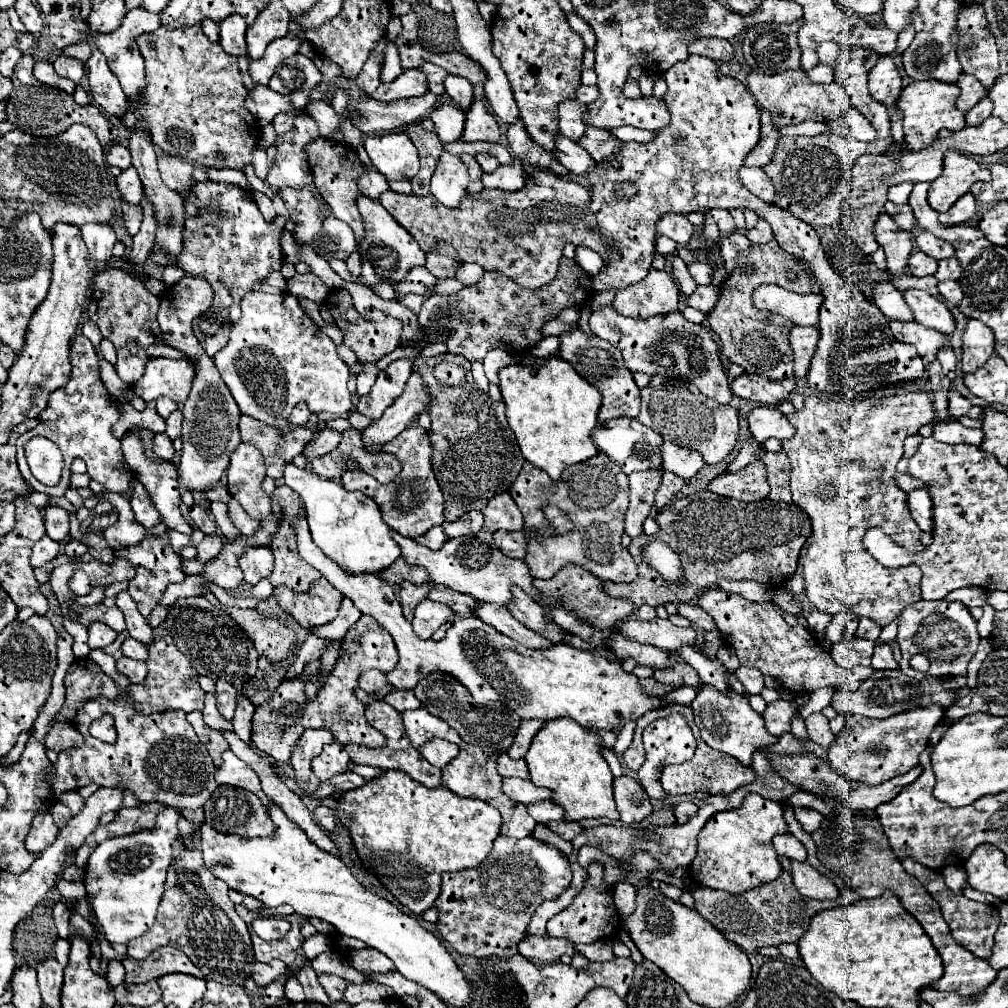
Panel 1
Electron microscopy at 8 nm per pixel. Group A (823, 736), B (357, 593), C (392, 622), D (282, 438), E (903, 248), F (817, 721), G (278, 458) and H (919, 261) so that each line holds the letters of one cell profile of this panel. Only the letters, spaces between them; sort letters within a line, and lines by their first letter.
A F
B C
D G
E
H

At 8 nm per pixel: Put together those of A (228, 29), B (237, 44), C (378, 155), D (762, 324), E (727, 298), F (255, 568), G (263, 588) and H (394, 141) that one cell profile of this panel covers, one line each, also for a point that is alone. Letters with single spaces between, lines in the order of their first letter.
A B
C H
D E
F
G

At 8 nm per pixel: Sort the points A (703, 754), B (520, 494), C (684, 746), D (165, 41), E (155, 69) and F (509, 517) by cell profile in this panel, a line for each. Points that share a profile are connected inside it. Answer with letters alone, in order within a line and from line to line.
A
B
C
D E
F

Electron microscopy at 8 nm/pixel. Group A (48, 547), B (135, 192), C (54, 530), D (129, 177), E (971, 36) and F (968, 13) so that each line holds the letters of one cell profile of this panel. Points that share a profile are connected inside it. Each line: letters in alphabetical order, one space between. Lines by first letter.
A
B D
C
E F

